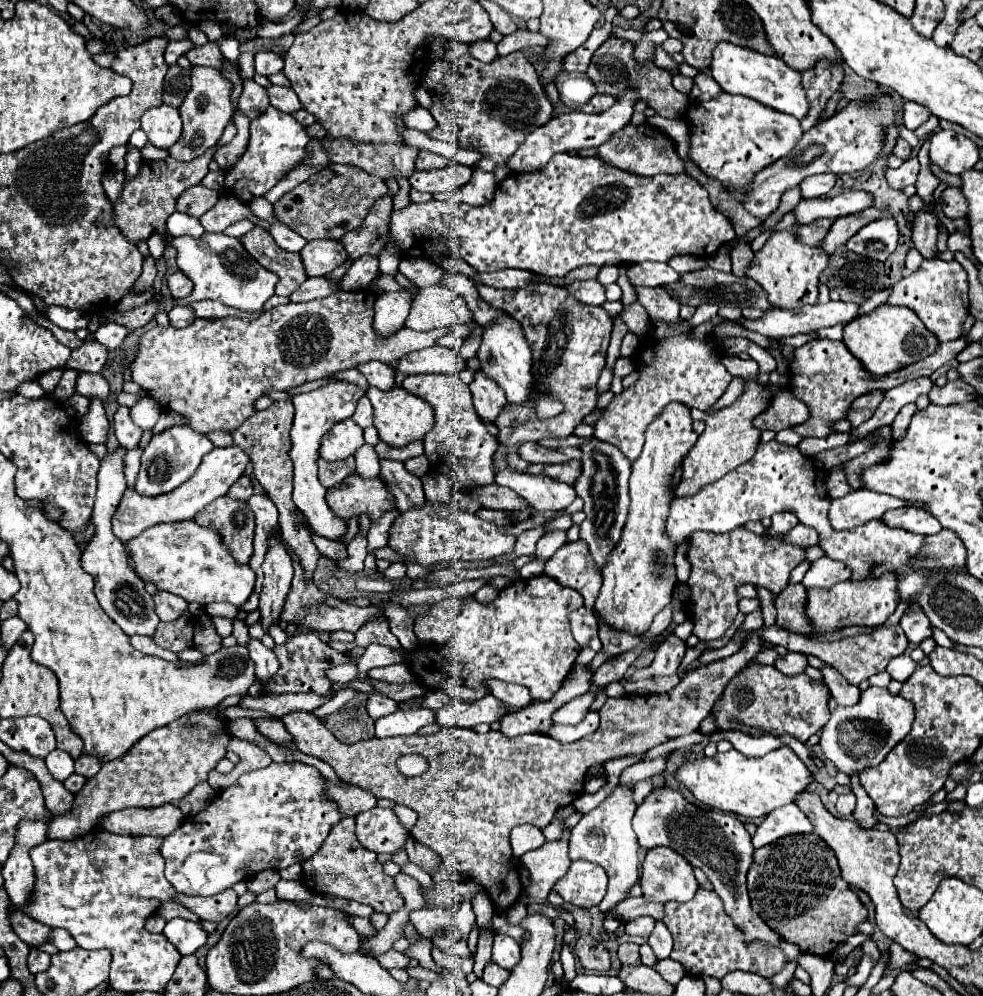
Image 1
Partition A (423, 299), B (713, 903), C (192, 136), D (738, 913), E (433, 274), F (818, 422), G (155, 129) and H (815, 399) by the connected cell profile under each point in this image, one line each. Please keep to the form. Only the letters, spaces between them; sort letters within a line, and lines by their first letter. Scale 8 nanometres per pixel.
A
B
C
D
E
F H
G

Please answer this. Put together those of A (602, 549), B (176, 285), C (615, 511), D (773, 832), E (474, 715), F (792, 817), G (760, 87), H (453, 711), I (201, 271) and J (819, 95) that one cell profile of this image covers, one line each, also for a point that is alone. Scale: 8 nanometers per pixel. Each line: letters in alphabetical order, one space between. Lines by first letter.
A C
B
D F
E H
G
I
J

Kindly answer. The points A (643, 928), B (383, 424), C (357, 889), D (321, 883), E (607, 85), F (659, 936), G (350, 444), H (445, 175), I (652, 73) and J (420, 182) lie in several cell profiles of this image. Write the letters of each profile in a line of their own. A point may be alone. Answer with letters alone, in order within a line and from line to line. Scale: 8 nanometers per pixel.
A
B
C D
E I
F
G
H J

